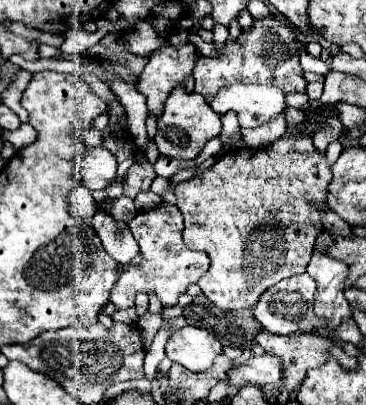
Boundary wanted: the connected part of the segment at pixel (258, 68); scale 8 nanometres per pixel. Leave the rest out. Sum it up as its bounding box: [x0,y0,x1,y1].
[194,16,306,104]

